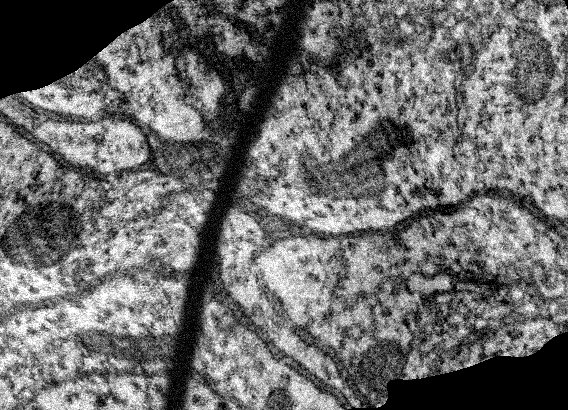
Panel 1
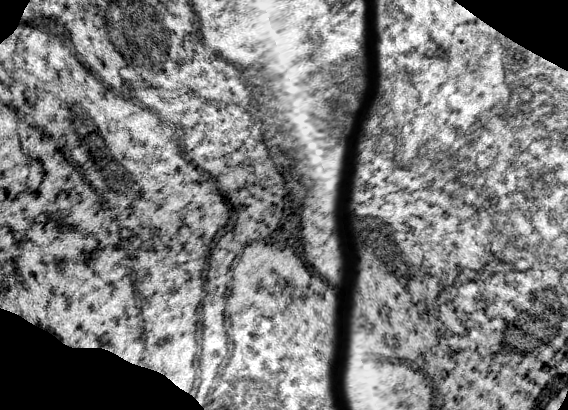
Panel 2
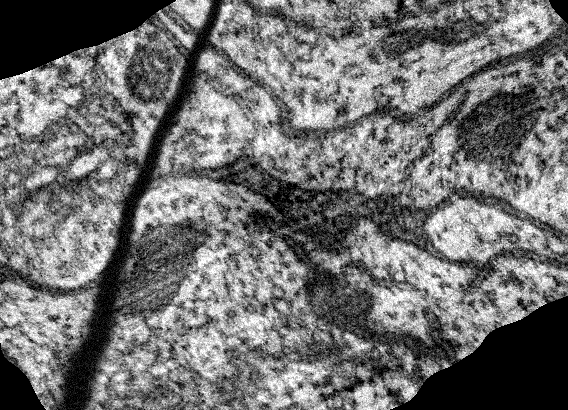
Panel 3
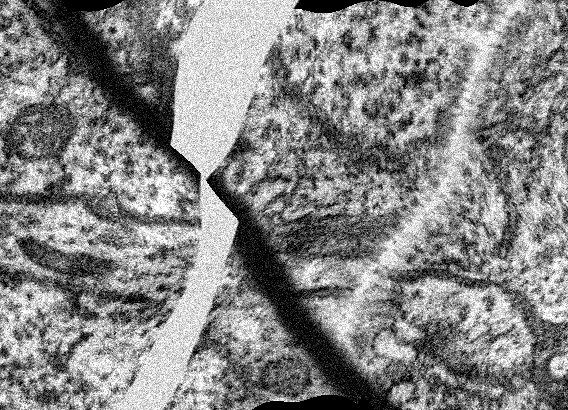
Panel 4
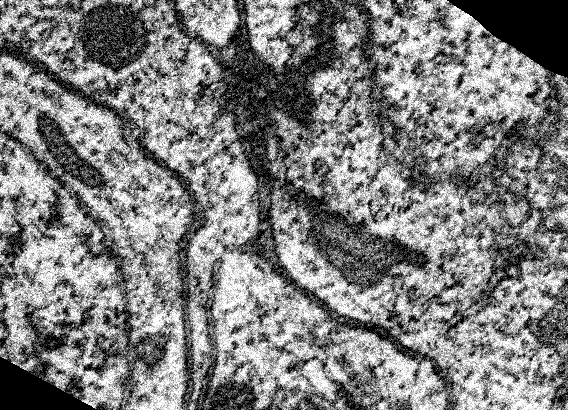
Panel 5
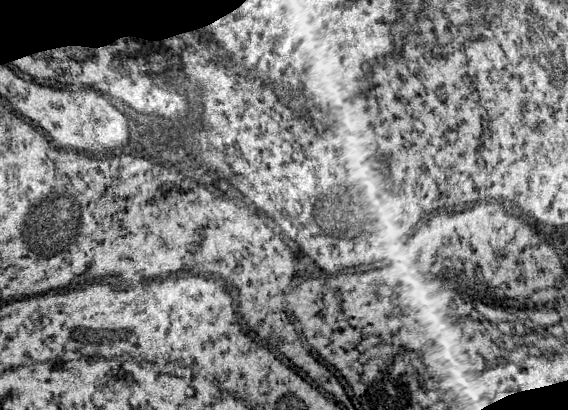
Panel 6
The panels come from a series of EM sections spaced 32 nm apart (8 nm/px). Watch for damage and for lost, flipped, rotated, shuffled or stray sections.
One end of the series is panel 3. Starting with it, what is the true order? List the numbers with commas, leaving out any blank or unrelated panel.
3, 2, 1, 5, 4, 6

